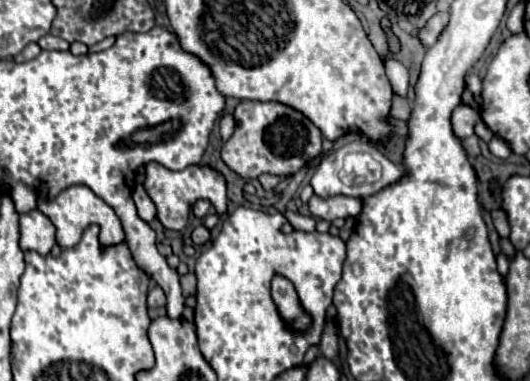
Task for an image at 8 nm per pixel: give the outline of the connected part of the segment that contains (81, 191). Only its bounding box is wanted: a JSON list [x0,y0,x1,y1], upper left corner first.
[37,185,125,249]

